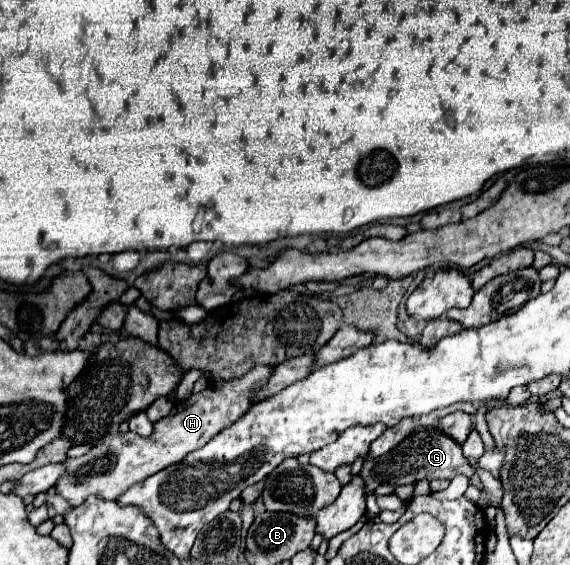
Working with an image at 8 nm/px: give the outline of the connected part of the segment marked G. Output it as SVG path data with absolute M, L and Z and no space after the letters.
M429 428L425 432L425 438L417 438L417 430L409 434L399 446L395 446L391 452L385 456L379 456L375 460L367 460L359 472L359 476L365 480L367 492L373 492L379 484L391 484L391 486L401 486L401 484L413 484L417 480L453 480L457 474L467 474L473 476L473 468L469 466L467 458L463 456L461 444L457 444L451 436L437 428Z

